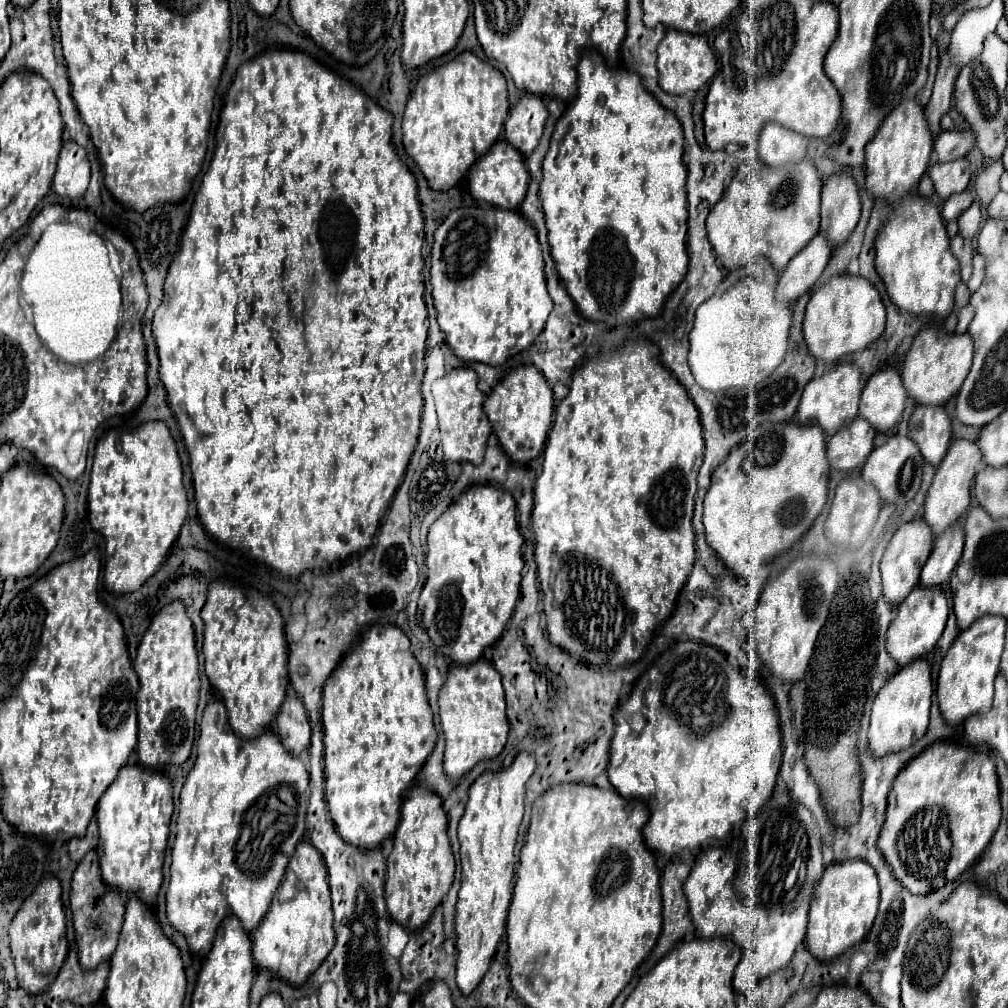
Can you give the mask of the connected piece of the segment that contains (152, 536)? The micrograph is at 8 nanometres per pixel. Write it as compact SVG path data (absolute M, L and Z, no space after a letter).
M145 422L131 432L111 428L97 442L89 484L89 520L105 536L105 586L115 594L135 592L165 560L185 516L181 460L165 422Z

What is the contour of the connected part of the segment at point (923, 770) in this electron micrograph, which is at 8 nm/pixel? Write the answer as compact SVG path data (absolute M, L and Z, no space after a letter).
M939 740L927 746L897 774L887 796L885 824L877 844L885 860L891 864L895 878L911 894L927 894L943 888L945 882L953 882L979 860L985 846L993 838L999 820L999 782L991 750L987 746L959 746Z

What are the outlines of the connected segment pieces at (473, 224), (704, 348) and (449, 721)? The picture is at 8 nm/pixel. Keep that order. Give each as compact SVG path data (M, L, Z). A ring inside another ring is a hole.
M457 208L435 230L431 256L431 286L437 310L437 322L447 336L457 358L499 366L519 350L527 350L551 312L551 298L545 288L545 268L539 238L523 214L501 208Z
M757 258L749 264L749 272L741 276L735 284L727 284L721 292L713 294L703 306L695 312L693 330L689 332L689 368L697 384L707 392L727 390L727 388L749 388L765 380L785 358L789 344L789 328L791 328L791 304L775 300L775 284L777 270L771 266L767 258Z
M477 660L473 664L453 664L447 672L447 680L439 690L439 718L441 730L445 734L445 774L453 780L463 778L477 762L485 758L495 758L509 734L509 724L505 716L505 694L501 686L499 672L487 662Z

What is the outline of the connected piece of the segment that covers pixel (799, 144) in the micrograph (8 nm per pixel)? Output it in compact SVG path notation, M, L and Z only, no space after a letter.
M765 124L759 132L757 154L767 166L783 166L801 160L807 152L807 138L779 124Z

